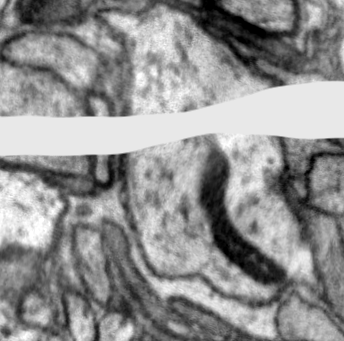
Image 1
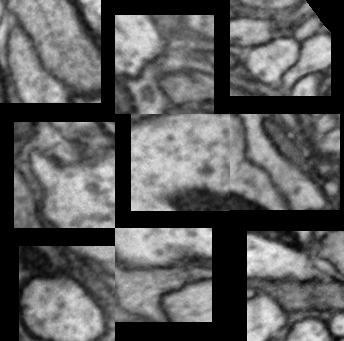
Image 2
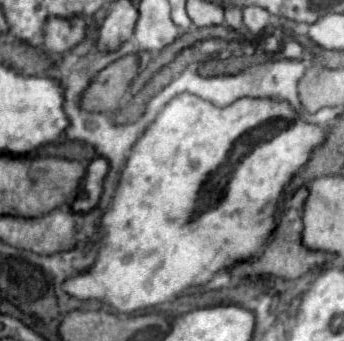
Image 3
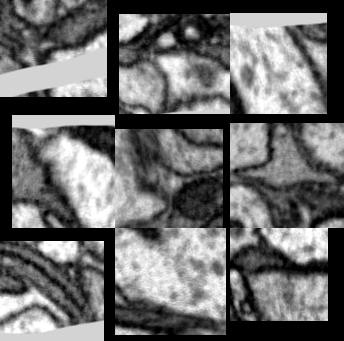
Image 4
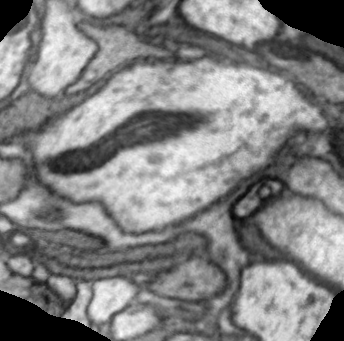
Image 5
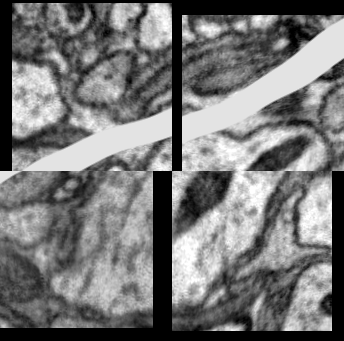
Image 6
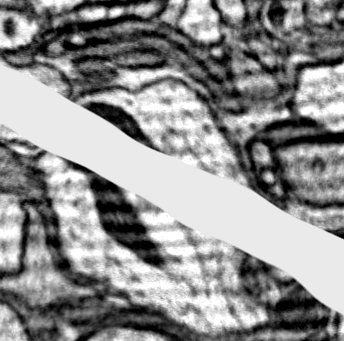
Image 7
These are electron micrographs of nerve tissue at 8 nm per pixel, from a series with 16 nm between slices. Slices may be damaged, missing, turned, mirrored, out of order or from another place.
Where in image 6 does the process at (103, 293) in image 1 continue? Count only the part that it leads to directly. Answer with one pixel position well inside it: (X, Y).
(106, 83)

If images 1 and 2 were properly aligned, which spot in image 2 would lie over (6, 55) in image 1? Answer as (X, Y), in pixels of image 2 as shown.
(19, 30)

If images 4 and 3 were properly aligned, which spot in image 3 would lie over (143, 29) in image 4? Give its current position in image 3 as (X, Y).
(313, 37)

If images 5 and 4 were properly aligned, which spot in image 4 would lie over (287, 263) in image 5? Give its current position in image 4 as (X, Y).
(296, 263)

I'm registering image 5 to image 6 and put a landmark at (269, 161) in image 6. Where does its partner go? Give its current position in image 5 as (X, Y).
(86, 161)

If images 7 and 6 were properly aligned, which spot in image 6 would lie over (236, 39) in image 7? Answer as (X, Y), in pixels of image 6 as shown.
(120, 43)

